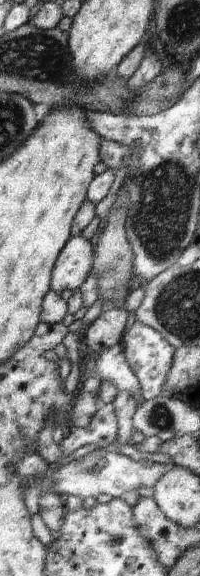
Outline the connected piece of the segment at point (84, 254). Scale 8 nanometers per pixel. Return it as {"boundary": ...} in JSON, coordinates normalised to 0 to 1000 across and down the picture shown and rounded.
{"boundary":[[[355,411],[265,470],[265,505],[385,505],[455,460],[455,425],[425,411]]]}

